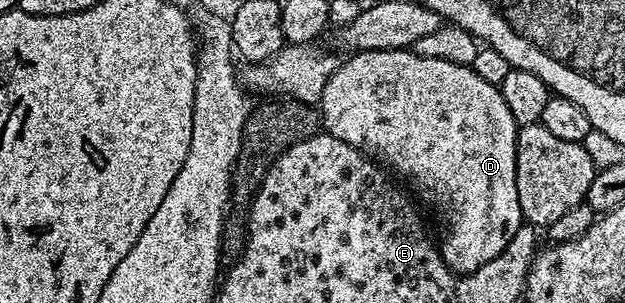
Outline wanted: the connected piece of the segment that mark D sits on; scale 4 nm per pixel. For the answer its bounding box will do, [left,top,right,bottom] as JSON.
[318,49,522,275]

